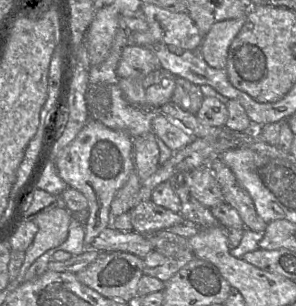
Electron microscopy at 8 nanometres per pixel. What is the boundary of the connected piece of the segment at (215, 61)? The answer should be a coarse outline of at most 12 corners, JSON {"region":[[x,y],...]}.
{"region":[[246,16],[215,23],[200,51],[216,69],[227,66],[228,50]]}

